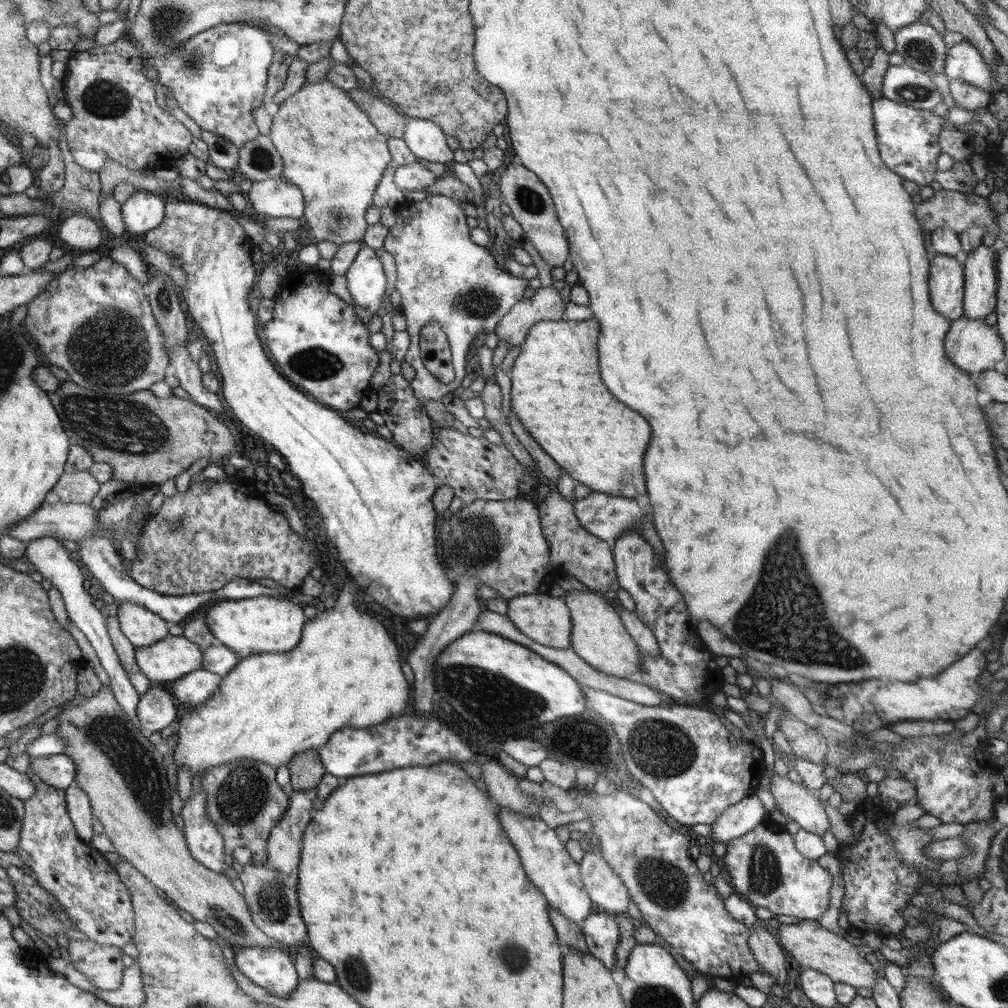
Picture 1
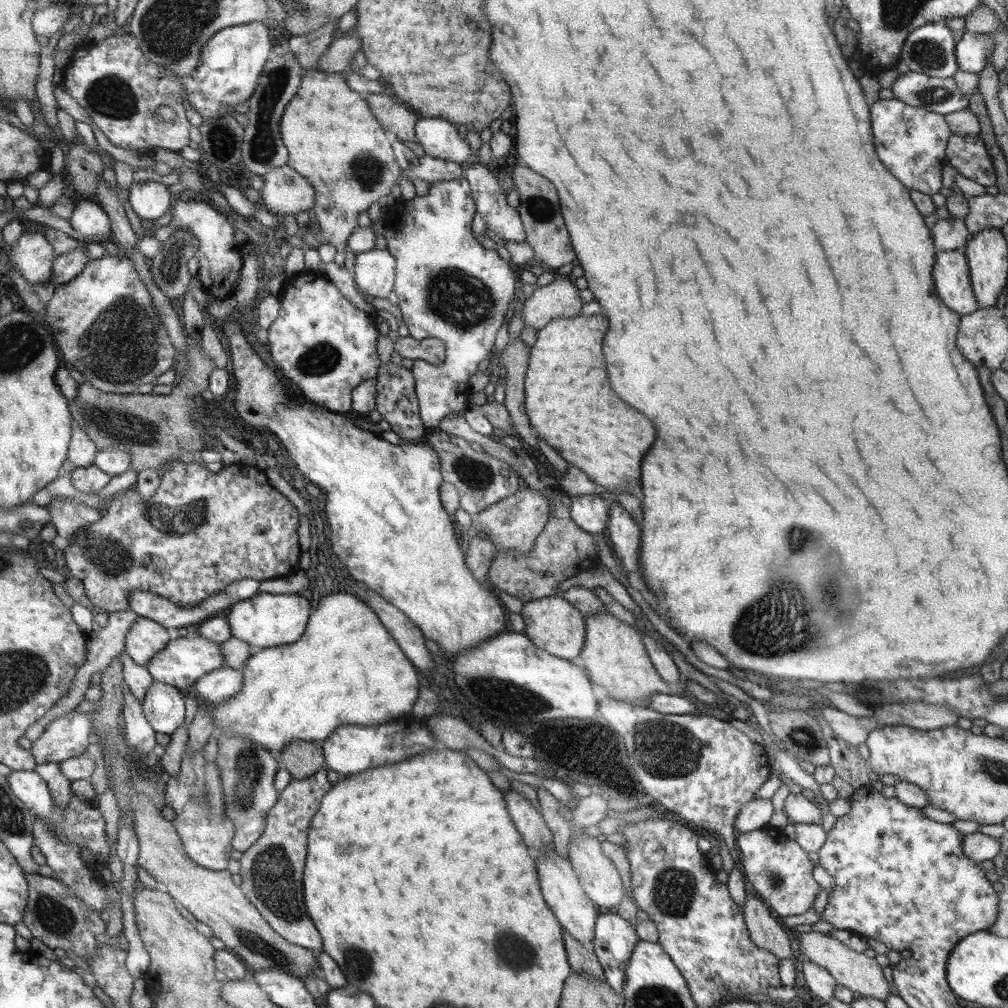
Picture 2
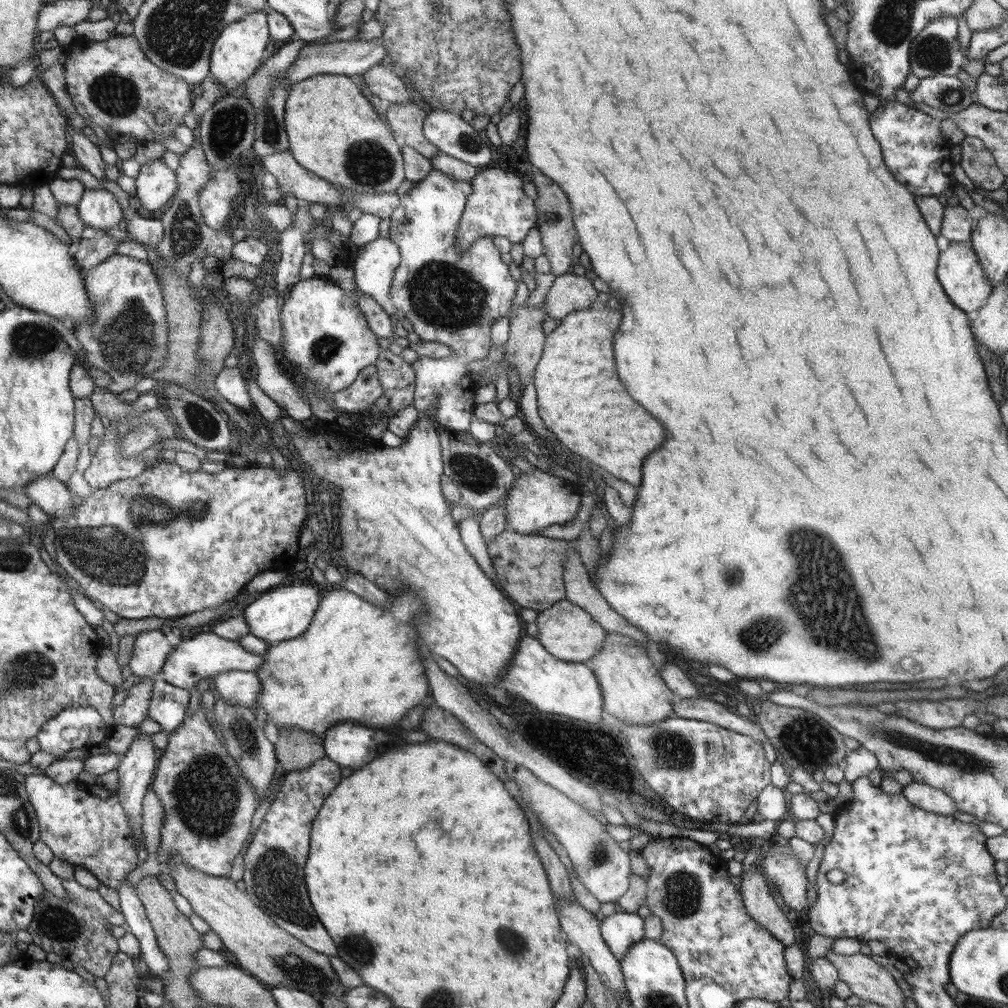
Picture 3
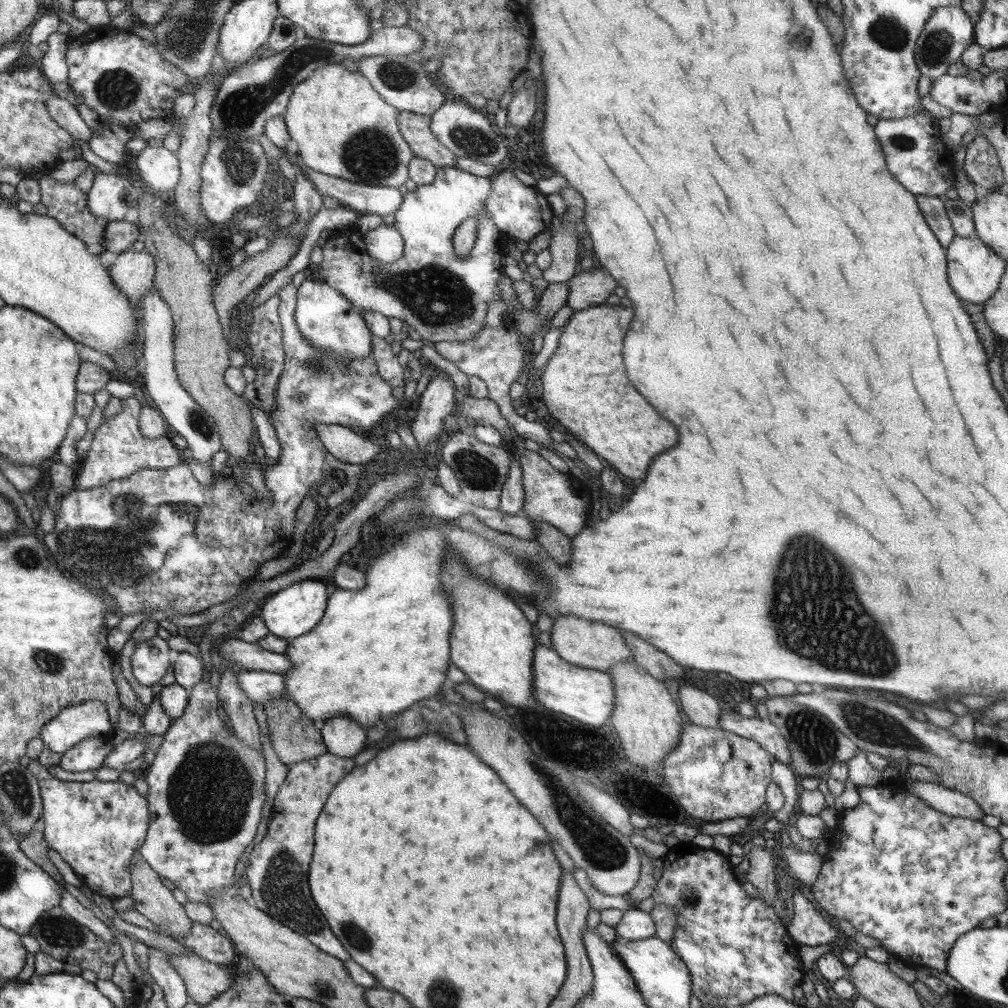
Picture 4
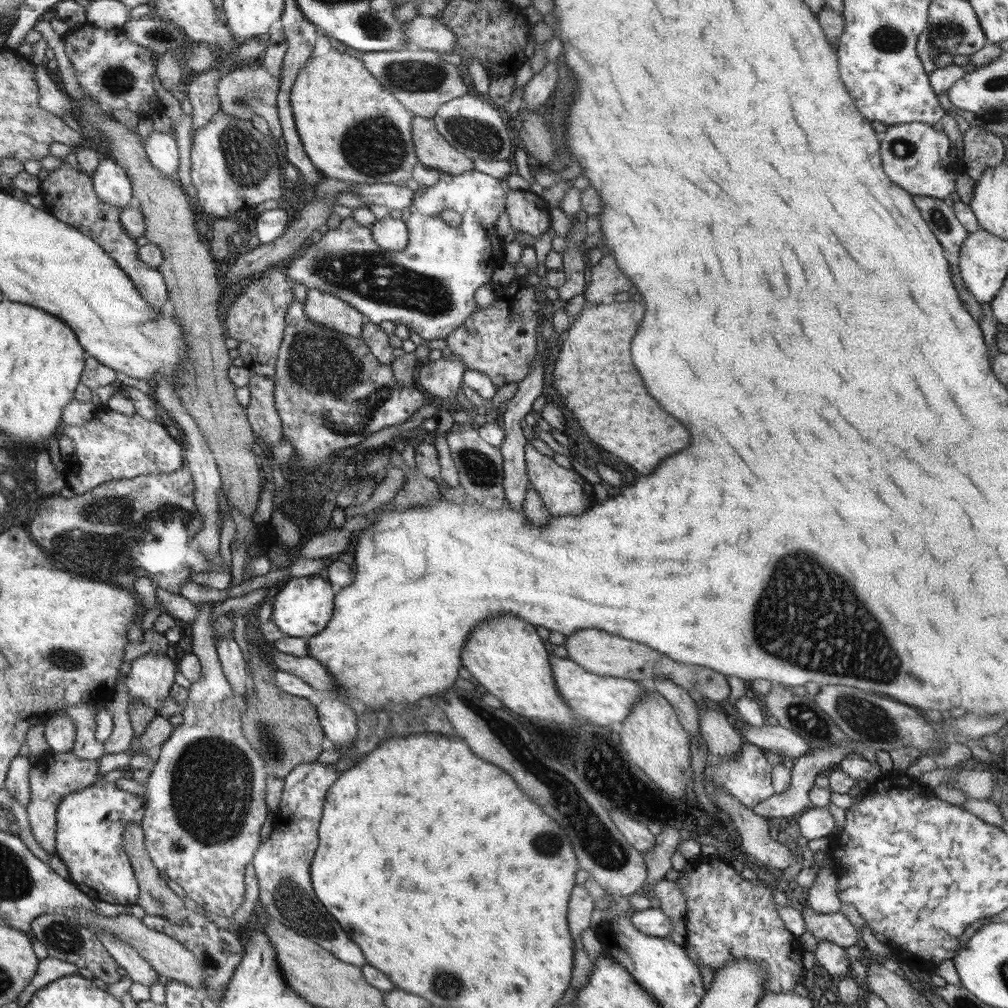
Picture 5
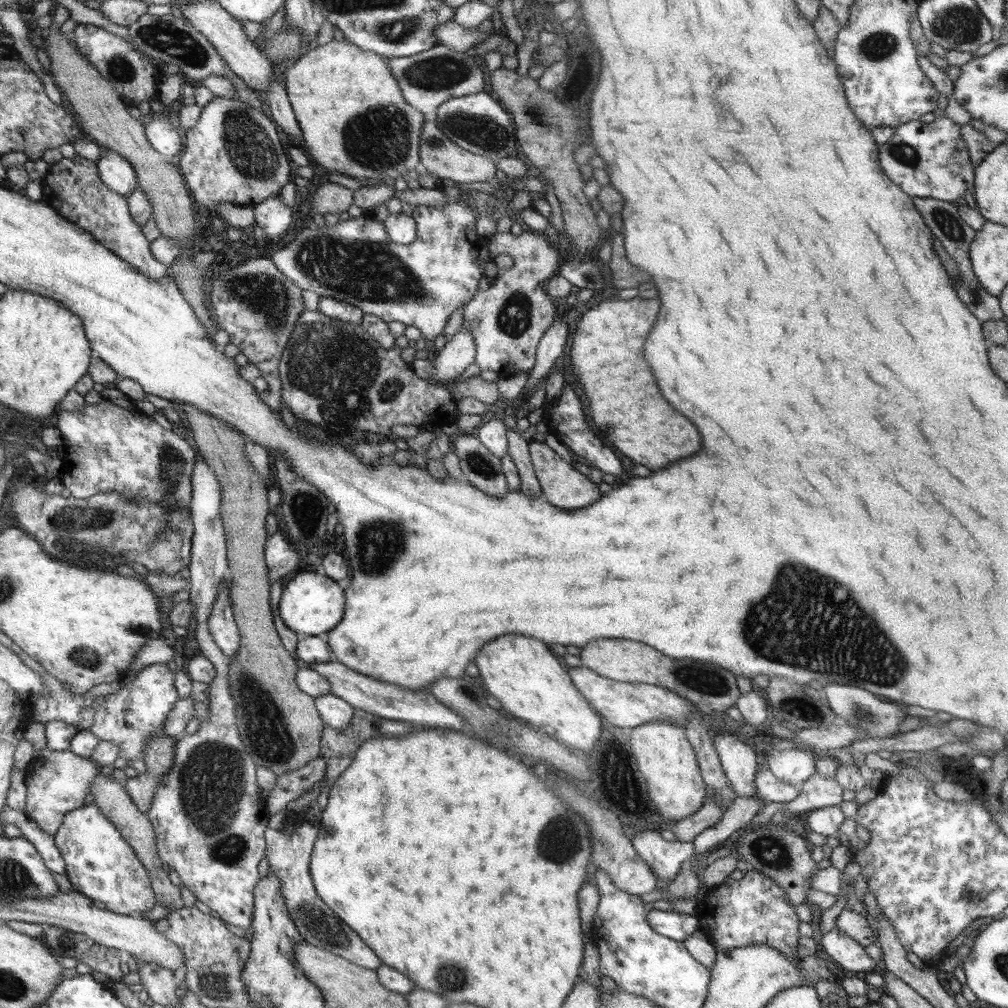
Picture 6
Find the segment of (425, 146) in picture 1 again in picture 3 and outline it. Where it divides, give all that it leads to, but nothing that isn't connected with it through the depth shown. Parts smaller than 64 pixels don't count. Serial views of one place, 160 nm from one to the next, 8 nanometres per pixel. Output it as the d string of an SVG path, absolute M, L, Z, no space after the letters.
M428 111L424 126L425 136L433 141L439 150L461 162L480 168L489 167L492 161L492 149L490 139L486 136L486 130L477 132L470 123L464 122L460 114L446 111Z

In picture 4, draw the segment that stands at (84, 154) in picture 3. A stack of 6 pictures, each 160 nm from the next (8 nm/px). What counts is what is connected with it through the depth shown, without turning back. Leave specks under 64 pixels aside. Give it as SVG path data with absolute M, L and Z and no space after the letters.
M54 94L46 101L46 108L58 125L73 134L74 140L78 141L78 143L89 143L92 130L82 120L76 106Z

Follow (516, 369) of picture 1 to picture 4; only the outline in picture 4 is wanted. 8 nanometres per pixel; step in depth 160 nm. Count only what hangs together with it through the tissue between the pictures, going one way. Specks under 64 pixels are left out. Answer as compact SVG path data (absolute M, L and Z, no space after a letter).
M623 302L614 306L592 305L574 311L566 326L561 328L558 346L548 360L546 370L541 374L542 398L550 416L558 424L562 424L572 436L584 442L600 458L608 460L610 466L614 466L620 474L632 480L644 480L652 458L660 454L662 450L668 450L670 446L674 446L678 440L678 432L668 420L664 420L656 412L654 406L646 402L644 396L638 394L638 390L630 384L630 380L624 374L622 340L634 316L632 310L627 302Z

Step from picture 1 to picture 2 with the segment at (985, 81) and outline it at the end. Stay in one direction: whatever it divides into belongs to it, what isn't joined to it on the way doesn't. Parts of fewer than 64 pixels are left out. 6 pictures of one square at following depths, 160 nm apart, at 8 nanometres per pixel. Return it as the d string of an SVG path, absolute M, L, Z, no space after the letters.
M964 33L955 44L955 57L962 72L979 73L994 49L992 37L981 33Z

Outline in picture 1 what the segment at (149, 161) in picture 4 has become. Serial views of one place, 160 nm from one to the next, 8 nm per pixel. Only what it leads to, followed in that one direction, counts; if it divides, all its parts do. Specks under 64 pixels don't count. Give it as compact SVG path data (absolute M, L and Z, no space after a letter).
M137 189L121 204L126 233L145 235L160 227L165 218L165 204L161 195Z

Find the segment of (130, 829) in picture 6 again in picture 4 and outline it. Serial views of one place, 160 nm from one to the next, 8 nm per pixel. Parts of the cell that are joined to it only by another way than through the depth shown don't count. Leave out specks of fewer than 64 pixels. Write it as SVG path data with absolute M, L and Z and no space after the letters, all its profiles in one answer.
M136 851L132 861L133 888L132 896L135 900L134 910L140 911L144 916L153 922L159 932L165 932L166 935L174 938L186 936L193 928L193 920L186 916L184 908L174 900L172 892L162 884L160 874L142 858L139 851Z

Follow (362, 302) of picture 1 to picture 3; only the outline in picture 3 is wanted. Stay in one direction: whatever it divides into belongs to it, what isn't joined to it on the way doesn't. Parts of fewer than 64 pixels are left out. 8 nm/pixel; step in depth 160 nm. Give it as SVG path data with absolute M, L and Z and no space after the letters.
M380 237L358 248L352 263L357 288L374 298L388 315L396 312L389 292L400 261L399 246L389 237Z

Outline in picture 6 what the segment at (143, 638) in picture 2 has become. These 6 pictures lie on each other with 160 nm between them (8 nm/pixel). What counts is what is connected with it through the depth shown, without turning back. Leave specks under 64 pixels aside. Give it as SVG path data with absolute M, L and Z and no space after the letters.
M167 663L153 664L139 670L134 680L122 686L115 694L98 696L96 703L96 715L94 715L94 725L88 730L98 736L101 741L113 742L118 748L118 757L130 760L133 756L144 756L145 742L154 735L164 735L163 728L166 720L169 719L170 712L174 709L174 703L180 698L177 693L176 676Z

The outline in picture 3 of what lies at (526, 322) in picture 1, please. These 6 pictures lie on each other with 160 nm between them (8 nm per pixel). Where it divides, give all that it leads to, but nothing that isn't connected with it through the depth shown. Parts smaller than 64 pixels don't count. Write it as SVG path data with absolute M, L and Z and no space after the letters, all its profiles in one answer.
M568 273L556 277L545 294L543 307L547 318L560 322L571 312L594 308L598 301L598 291L592 285L592 280L585 275Z

